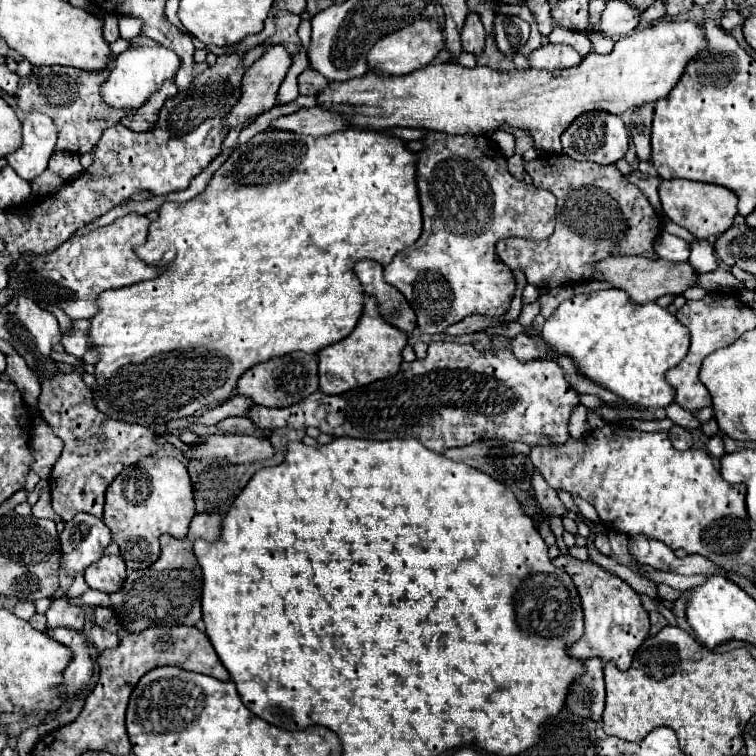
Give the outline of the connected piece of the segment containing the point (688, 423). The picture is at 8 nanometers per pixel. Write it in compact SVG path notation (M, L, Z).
M671 403L671 405L667 407L667 417L669 417L673 423L677 423L677 425L681 425L681 427L685 427L685 429L697 429L697 427L701 425L699 419L697 419L693 413L681 409L677 403Z

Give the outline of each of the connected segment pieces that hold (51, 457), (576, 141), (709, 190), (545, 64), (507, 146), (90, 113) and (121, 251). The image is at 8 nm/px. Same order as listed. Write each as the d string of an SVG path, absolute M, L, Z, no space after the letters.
M37 425L31 433L31 451L33 451L33 471L47 479L51 475L53 465L61 457L63 441L53 433L49 425Z
M595 111L595 113L585 113L583 117L577 117L573 125L561 135L561 145L563 145L563 153L575 161L593 161L599 165L611 165L625 157L629 147L629 135L621 117Z
M669 179L659 187L659 197L663 203L663 213L677 225L683 225L697 239L717 237L725 233L737 215L737 195L721 185L697 183L687 179Z
M541 45L531 53L531 67L535 69L565 69L575 67L581 57L569 45Z
M497 129L497 131L491 135L491 139L499 145L499 149L503 151L505 157L511 157L511 155L515 153L515 137L513 137L511 133L507 133L507 131L503 131L503 129Z
M33 67L31 75L19 81L15 101L23 111L37 111L49 115L57 125L55 151L67 151L75 155L91 153L107 127L113 127L129 111L113 109L103 103L99 87L109 77L109 69L101 73L87 73L75 67Z
M129 213L125 217L119 217L115 223L95 229L83 237L71 237L69 241L65 241L63 245L59 245L53 253L45 255L45 257L37 257L33 253L25 253L19 263L9 271L9 287L15 293L25 293L29 297L33 297L37 303L45 301L45 303L53 303L59 305L71 319L91 319L97 315L99 307L97 307L97 297L99 293L107 291L107 289L119 289L119 287L127 287L145 279L155 279L163 269L161 267L151 267L145 261L141 261L135 255L135 247L143 245L147 241L147 233L149 233L149 225L151 221L145 215L139 213Z

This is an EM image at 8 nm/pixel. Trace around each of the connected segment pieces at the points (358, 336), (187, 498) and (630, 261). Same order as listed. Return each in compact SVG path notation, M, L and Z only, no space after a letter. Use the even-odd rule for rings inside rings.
M365 297L365 309L355 331L349 337L341 339L339 343L333 343L319 351L321 391L327 395L341 395L353 387L363 387L379 379L395 377L403 361L401 351L405 345L407 345L407 335L395 329L393 325L389 325L387 321L383 321L375 297Z
M149 455L135 465L123 469L119 477L109 485L105 497L103 521L113 533L113 541L121 549L121 557L127 569L147 569L159 555L159 537L169 533L175 539L183 539L189 531L189 523L195 515L193 485L187 467L171 457Z
M607 257L603 263L597 263L595 271L601 273L601 281L623 289L635 303L649 303L661 295L683 295L689 287L695 287L699 279L699 273L691 267L689 261L673 263L647 257Z

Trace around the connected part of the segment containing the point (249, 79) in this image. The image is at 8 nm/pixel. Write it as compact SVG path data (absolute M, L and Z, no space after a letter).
M283 45L269 47L267 53L255 61L243 77L243 93L231 115L225 119L225 127L233 129L247 119L267 111L275 105L277 89L283 83L291 67L291 55Z

